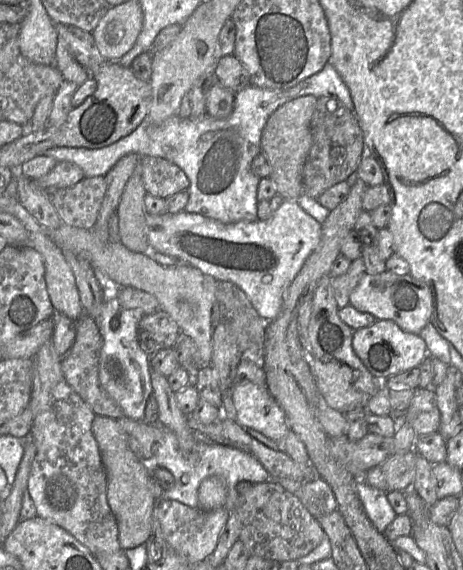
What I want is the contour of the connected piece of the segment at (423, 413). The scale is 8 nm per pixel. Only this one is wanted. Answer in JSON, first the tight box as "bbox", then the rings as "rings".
{"bbox":[403,387,440,436],"rings":[[[431,387],[415,388],[403,420],[410,424],[417,436],[438,432],[440,412],[434,389]]]}

